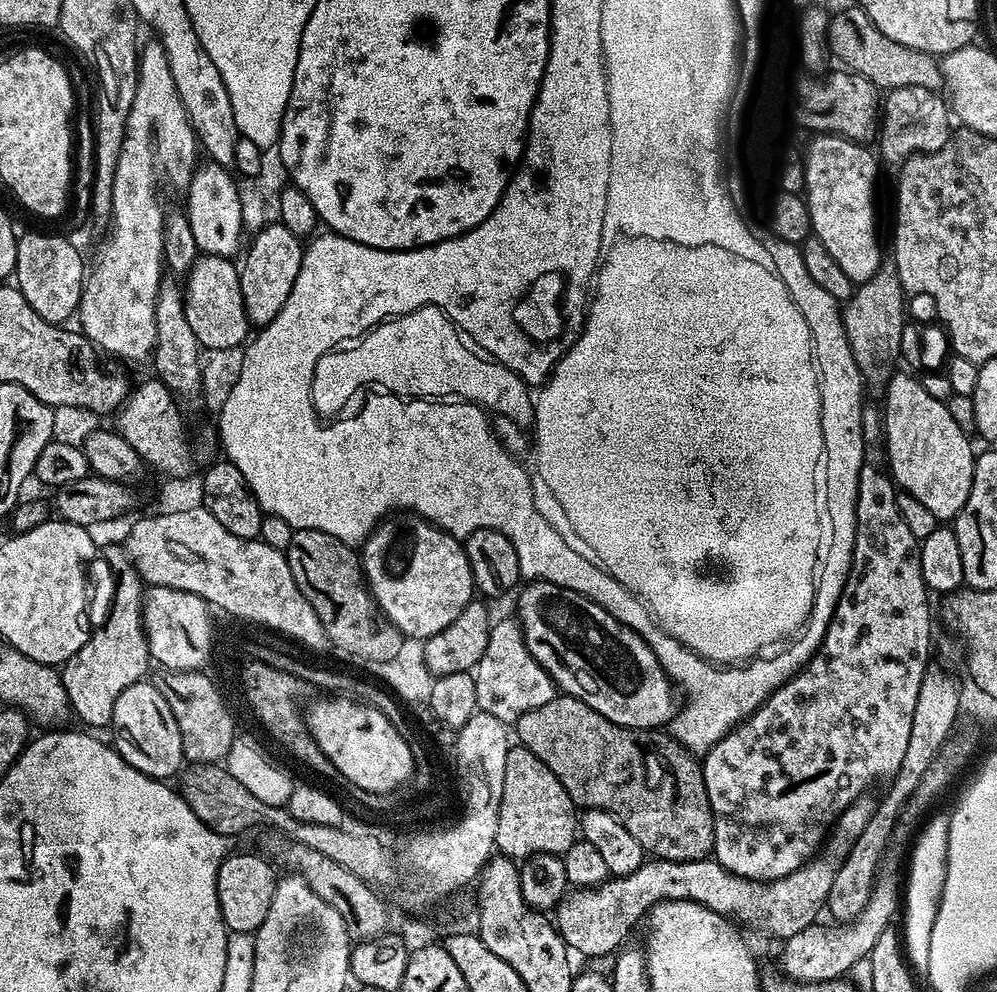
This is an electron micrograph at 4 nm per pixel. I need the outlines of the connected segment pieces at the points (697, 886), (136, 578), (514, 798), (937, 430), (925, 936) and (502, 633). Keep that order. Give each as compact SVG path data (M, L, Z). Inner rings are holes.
M650 858L644 861L638 870L626 876L609 877L605 882L593 888L580 888L565 895L554 910L554 923L563 942L573 953L580 953L590 958L598 958L615 953L626 941L636 922L651 911L661 900L690 900L704 905L725 918L735 918L756 928L778 940L785 940L801 933L819 921L819 914L825 911L830 884L796 884L797 873L791 872L780 879L748 880L726 871L714 858L688 860L685 863L674 863L673 860L657 860Z
M123 543L103 545L102 556L108 559L116 575L116 589L112 592L112 605L100 629L89 635L87 642L63 664L60 678L65 684L68 707L81 720L81 725L92 730L107 729L112 722L114 702L126 686L134 686L145 679L150 665L148 639L144 633L144 594L146 585L135 566L128 559Z
M523 746L509 747L506 774L502 778L495 851L517 862L530 856L563 857L577 840L578 809L562 782L558 782L554 770Z
M897 371L888 377L883 389L884 404L882 403L882 441L888 447L887 471L890 473L897 489L901 493L918 498L930 514L934 514L937 522L952 522L966 506L966 498L970 498L972 475L976 465L976 456L972 452L969 433L964 432L954 418L950 418L950 410L945 401L934 398L926 390L921 381L915 376Z
M944 812L944 814L936 815L927 824L914 848L908 872L908 882L906 880L904 884L904 905L902 908L902 916L904 912L904 930L902 929L902 946L911 969L917 975L920 973L920 976L927 975L929 970L930 937L933 934L934 919L936 919L938 914L938 906L941 902L941 894L945 888L946 874L948 873L950 820L951 815Z
M512 618L497 619L493 623L486 650L476 664L474 675L478 690L477 709L492 714L509 726L515 725L522 714L530 714L530 710L546 706L546 702L550 702L558 694L556 683L536 661L534 654L530 654L519 623Z

